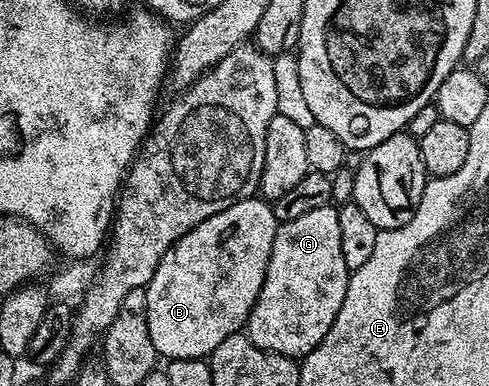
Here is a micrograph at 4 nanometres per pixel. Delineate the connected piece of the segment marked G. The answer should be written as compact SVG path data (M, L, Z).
M334 205L313 208L313 212L305 212L305 216L297 216L297 220L279 223L277 236L273 236L273 252L269 256L269 268L265 272L265 282L261 284L261 292L247 317L245 327L247 337L253 340L253 344L257 344L257 348L265 348L269 352L280 354L286 358L296 360L306 358L309 352L313 352L313 348L317 348L317 344L321 344L321 340L325 340L329 328L333 328L333 320L337 320L337 312L341 312L341 304L345 301L348 277L349 271L345 264L345 255L341 252L341 220L339 219L338 209Z

